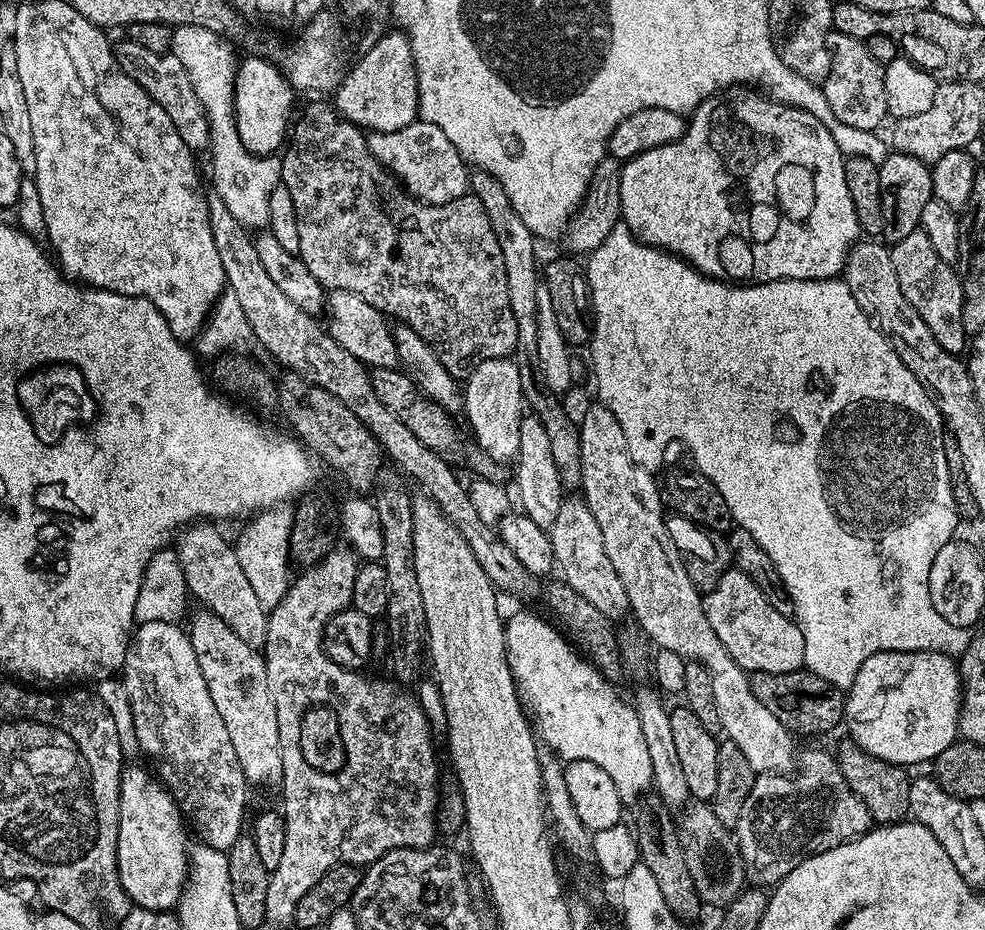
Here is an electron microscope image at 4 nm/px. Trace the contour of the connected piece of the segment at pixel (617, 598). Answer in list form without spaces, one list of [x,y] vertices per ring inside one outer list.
[[[565,498],[558,510],[558,518],[550,525],[550,535],[554,546],[555,567],[561,572],[563,583],[570,585],[594,610],[602,610],[606,618],[619,622],[630,609],[626,598],[626,586],[622,586],[622,578],[618,578],[618,570],[610,563],[606,554],[606,546],[602,546],[602,530],[598,530],[598,522],[588,504],[582,498]]]

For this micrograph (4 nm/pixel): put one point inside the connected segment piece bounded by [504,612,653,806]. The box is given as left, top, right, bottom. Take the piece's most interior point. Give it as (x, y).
(579, 715)

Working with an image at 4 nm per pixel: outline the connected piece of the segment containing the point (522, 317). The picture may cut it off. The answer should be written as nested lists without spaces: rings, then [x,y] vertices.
[[[473,171],[470,176],[470,192],[478,198],[478,202],[482,202],[482,206],[486,206],[486,218],[490,218],[490,230],[494,230],[494,238],[498,238],[498,247],[502,249],[502,262],[506,262],[506,290],[510,290],[510,310],[514,310],[514,318],[518,322],[516,352],[521,361],[535,361],[538,346],[536,291],[542,286],[538,264],[536,268],[537,237],[532,235],[526,222],[518,218],[518,210],[510,206],[510,198],[506,198],[506,190],[502,190],[502,182],[498,182],[494,174]]]

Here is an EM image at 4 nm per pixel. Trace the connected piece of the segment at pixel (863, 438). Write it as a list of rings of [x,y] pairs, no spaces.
[[[622,222],[616,224],[614,230],[610,230],[607,238],[587,257],[586,275],[588,277],[590,307],[594,317],[590,341],[592,372],[596,375],[596,392],[600,395],[597,396],[599,403],[607,406],[610,414],[614,414],[614,418],[618,418],[618,422],[622,426],[622,434],[626,434],[626,446],[630,446],[630,458],[634,458],[634,462],[638,462],[638,466],[642,466],[647,472],[655,473],[657,471],[656,467],[663,462],[664,451],[667,450],[668,443],[671,440],[681,440],[692,451],[692,460],[696,463],[693,464],[695,471],[700,472],[706,478],[710,478],[710,482],[714,482],[714,486],[722,494],[722,498],[726,498],[726,506],[730,506],[730,514],[735,527],[746,529],[750,538],[754,538],[754,542],[758,542],[758,546],[762,546],[762,550],[766,550],[766,554],[770,554],[770,562],[774,562],[783,591],[786,596],[792,599],[793,609],[791,608],[791,611],[794,613],[796,623],[800,625],[802,630],[804,668],[809,672],[818,674],[818,678],[826,678],[826,682],[830,682],[836,688],[846,690],[854,682],[862,662],[866,662],[866,658],[870,658],[879,652],[942,652],[945,656],[953,658],[963,656],[966,649],[968,649],[969,633],[953,624],[945,624],[944,619],[936,614],[934,602],[930,602],[930,586],[928,585],[930,566],[934,562],[938,550],[942,550],[942,546],[946,546],[949,540],[953,539],[952,527],[958,524],[952,483],[946,466],[944,417],[941,416],[936,401],[932,399],[932,393],[904,365],[902,358],[898,358],[898,354],[892,349],[892,345],[888,343],[883,332],[854,302],[854,294],[850,294],[850,286],[840,278],[835,280],[771,280],[769,284],[748,284],[747,286],[740,282],[714,280],[712,277],[704,275],[703,272],[696,271],[687,260],[682,260],[670,252],[663,252],[660,248],[652,248],[649,244],[643,244]]]

